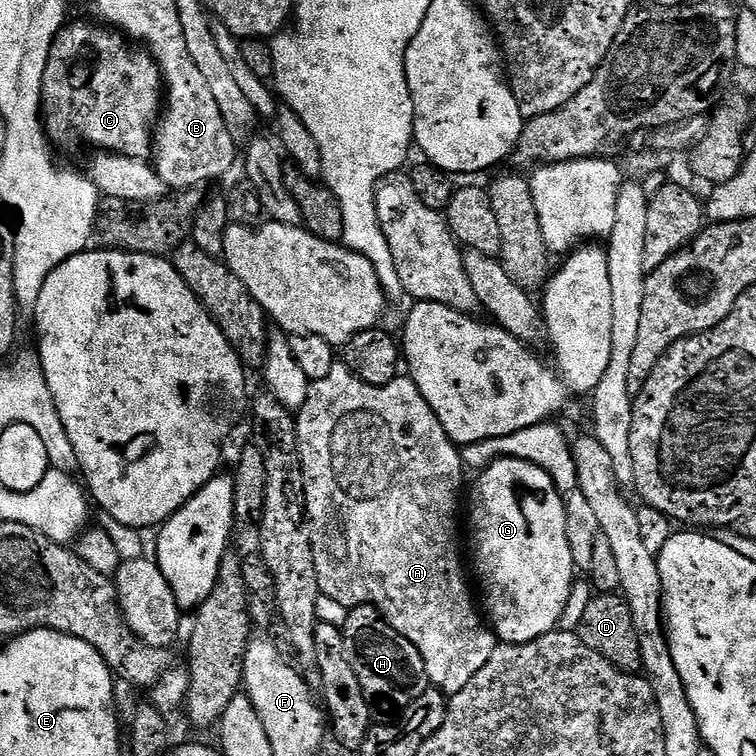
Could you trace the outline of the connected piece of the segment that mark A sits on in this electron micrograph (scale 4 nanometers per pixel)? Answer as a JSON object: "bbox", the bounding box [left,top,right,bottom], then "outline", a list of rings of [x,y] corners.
{"bbox":[295,362,498,694],"outline":[[[343,362],[336,363],[326,374],[326,378],[318,378],[308,385],[306,402],[295,413],[296,433],[298,434],[298,454],[304,467],[304,510],[308,521],[308,533],[312,539],[314,554],[314,570],[318,574],[318,586],[325,597],[328,596],[344,610],[359,608],[362,604],[371,604],[383,614],[384,621],[402,638],[406,638],[422,654],[422,662],[426,666],[428,683],[439,688],[445,694],[462,690],[486,662],[490,662],[490,654],[498,647],[495,631],[486,623],[485,617],[476,613],[476,604],[472,601],[472,592],[468,589],[468,576],[464,573],[464,564],[460,561],[460,491],[464,488],[466,469],[460,457],[460,448],[452,443],[446,434],[442,422],[430,410],[426,398],[418,390],[418,386],[407,375],[397,375],[395,380],[382,386],[368,384],[358,378],[355,372]]]}

